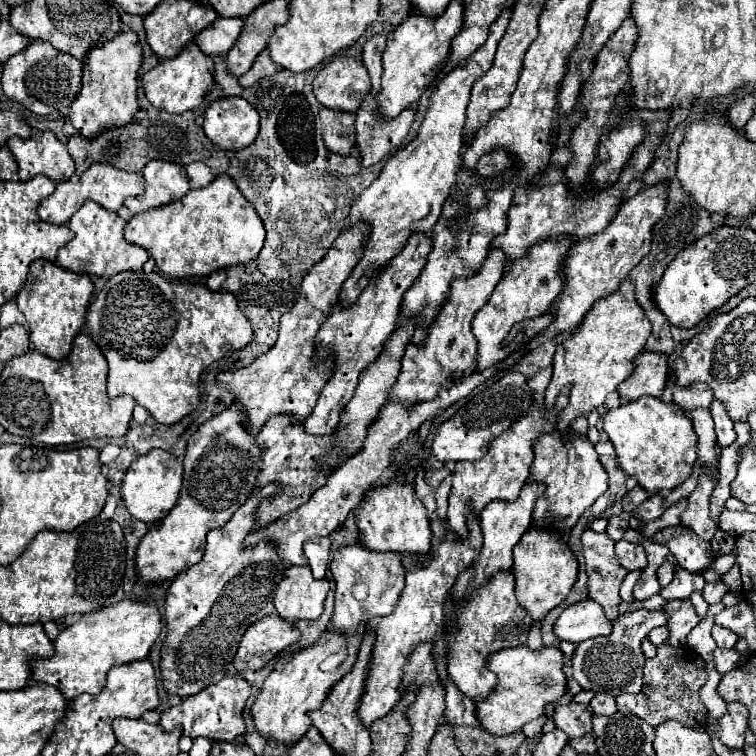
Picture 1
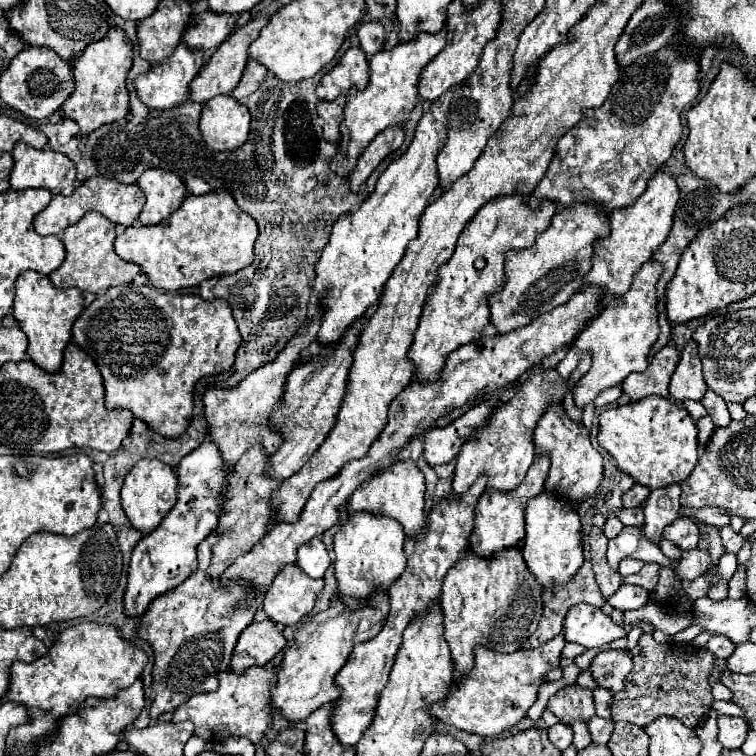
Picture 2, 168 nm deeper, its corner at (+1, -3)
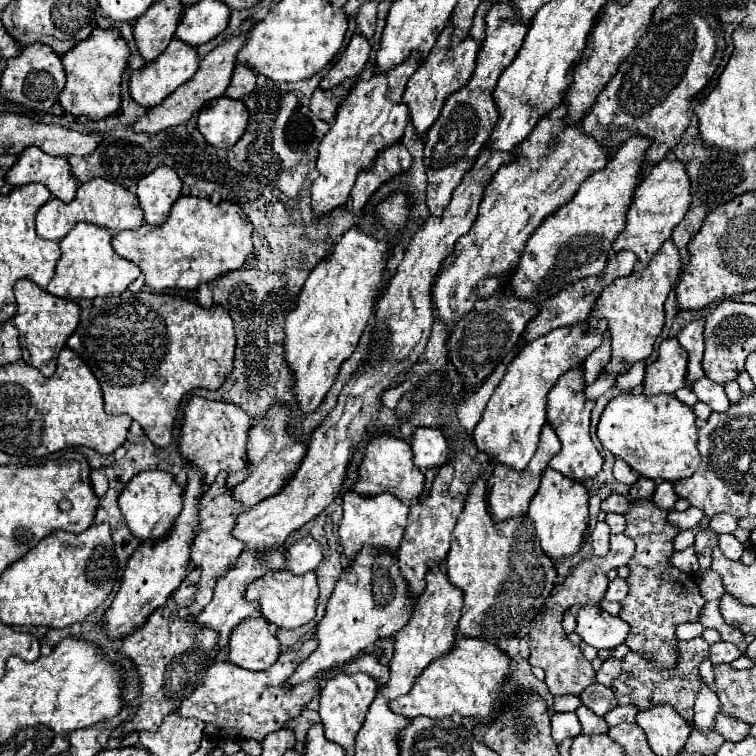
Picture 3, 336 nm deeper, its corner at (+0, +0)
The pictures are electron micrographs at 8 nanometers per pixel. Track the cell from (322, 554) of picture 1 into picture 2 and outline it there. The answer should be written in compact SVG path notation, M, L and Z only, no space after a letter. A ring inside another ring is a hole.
M311 539L297 551L297 567L301 567L313 579L323 579L329 563L331 559L321 539Z

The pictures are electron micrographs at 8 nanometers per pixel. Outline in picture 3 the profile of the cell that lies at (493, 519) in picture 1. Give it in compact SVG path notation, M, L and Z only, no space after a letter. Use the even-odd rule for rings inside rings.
M544 424L542 428L542 436L540 436L540 444L538 450L534 454L534 458L530 460L530 464L524 468L524 472L514 472L514 468L502 468L502 464L496 464L492 476L490 476L490 494L488 494L488 504L490 504L490 512L494 520L508 520L512 516L522 516L526 514L526 508L532 500L532 496L536 494L538 486L540 486L540 476L544 472L544 468L548 466L550 458L554 458L558 454L560 448L560 440L552 428L552 424Z

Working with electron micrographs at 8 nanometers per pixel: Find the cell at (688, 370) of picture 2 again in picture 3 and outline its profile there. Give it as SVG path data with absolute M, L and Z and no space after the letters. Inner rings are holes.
M704 318L692 320L684 324L684 328L678 332L678 342L680 346L688 352L688 382L692 384L694 380L704 376L702 370L702 356L704 356Z

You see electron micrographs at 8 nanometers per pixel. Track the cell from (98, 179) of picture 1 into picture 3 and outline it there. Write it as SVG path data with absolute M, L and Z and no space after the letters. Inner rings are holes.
M94 178L80 186L76 198L70 204L64 204L62 200L52 198L46 206L42 206L36 214L36 234L44 240L62 240L78 222L88 222L100 228L108 228L110 234L118 234L122 230L136 230L142 226L142 210L138 206L136 194L122 188L120 184L114 184L104 178Z

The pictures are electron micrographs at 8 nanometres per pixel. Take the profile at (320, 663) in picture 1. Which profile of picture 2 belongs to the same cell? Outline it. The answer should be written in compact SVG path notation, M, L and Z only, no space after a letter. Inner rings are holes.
M377 593L361 611L349 611L335 595L327 611L307 619L295 633L295 643L285 651L281 667L277 669L277 683L271 687L271 707L287 721L305 721L317 705L335 701L341 695L341 687L335 683L337 671L347 663L353 645L375 637L389 613L389 595Z

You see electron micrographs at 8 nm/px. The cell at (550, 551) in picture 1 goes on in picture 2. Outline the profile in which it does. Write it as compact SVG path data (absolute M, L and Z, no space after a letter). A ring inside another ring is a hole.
M541 493L527 503L525 509L525 539L523 539L523 559L527 571L541 583L541 589L553 591L557 585L565 585L573 579L577 569L583 565L581 549L581 523L579 515L571 503L559 499L555 493Z

